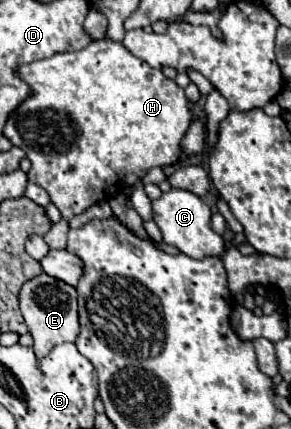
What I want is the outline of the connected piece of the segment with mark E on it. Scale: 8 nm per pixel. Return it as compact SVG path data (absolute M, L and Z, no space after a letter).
M41 273L21 287L19 305L21 305L23 319L29 327L29 333L33 337L33 351L35 351L37 359L47 357L55 345L65 343L65 341L73 343L77 339L79 321L77 321L77 291L75 291L75 287L69 287L63 281Z

